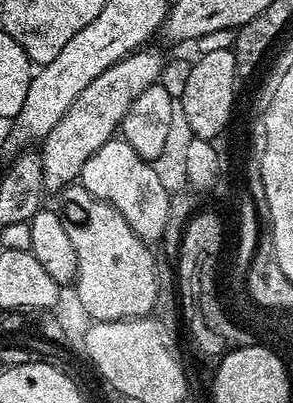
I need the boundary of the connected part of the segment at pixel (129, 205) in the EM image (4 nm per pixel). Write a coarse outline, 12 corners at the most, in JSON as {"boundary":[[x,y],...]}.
{"boundary":[[130,142],[90,154],[78,182],[141,240],[163,241],[170,193]]}

